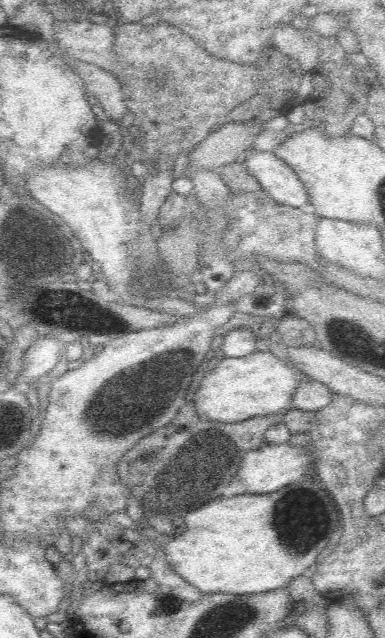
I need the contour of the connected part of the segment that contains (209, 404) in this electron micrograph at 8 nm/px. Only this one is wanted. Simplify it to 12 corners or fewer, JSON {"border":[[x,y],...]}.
{"border":[[272,352],[224,358],[194,394],[214,424],[320,412],[334,394]]}

